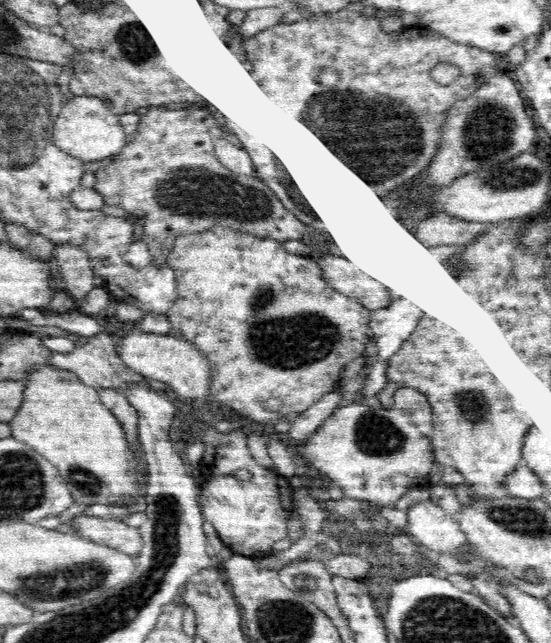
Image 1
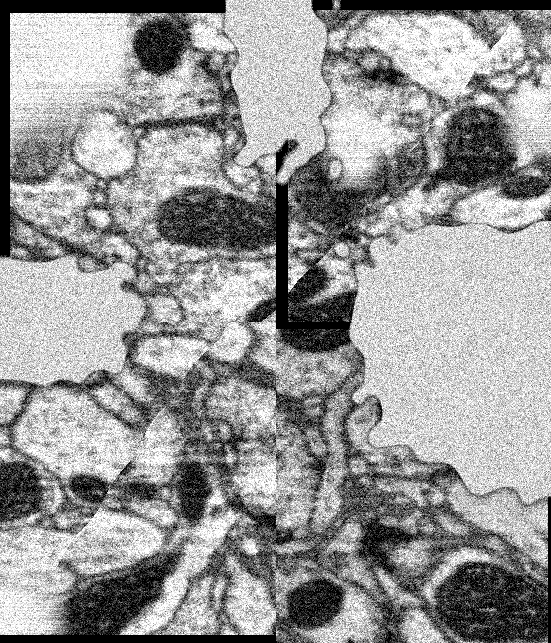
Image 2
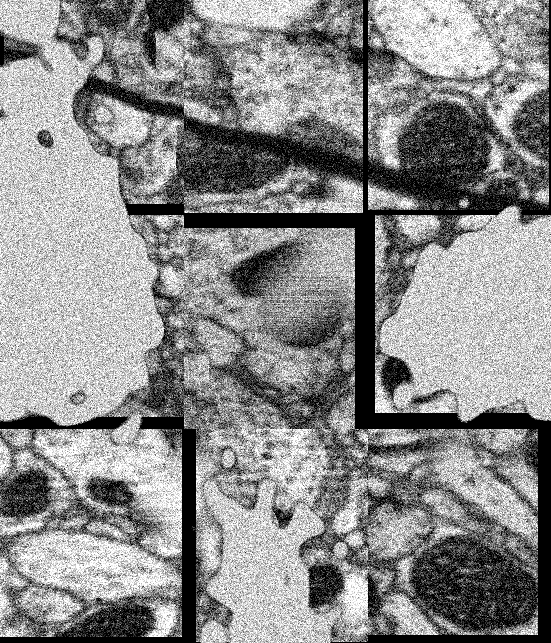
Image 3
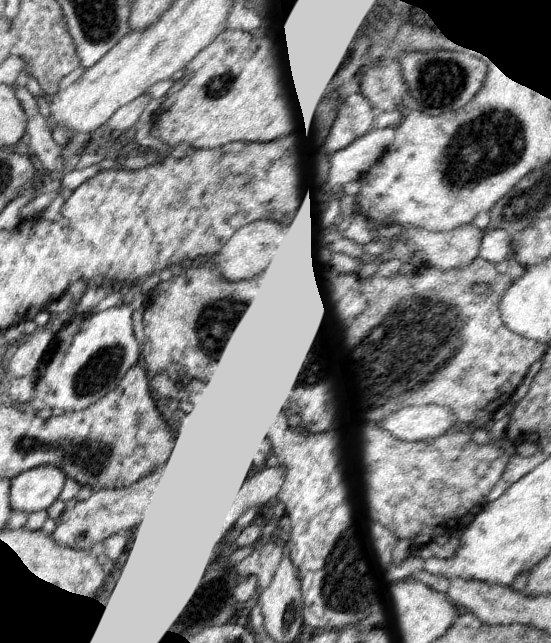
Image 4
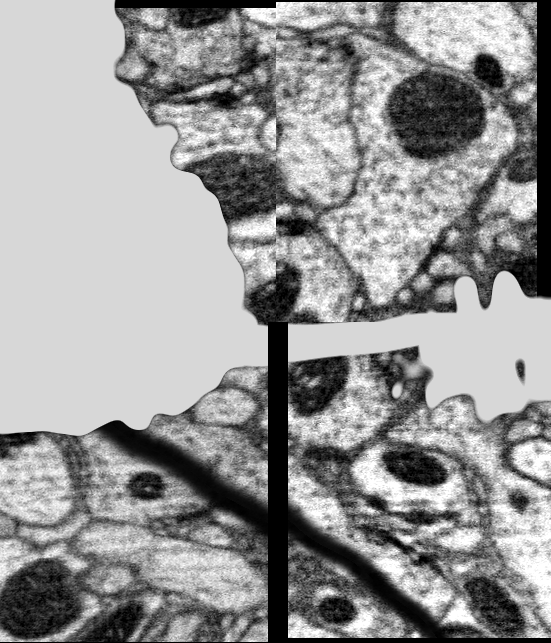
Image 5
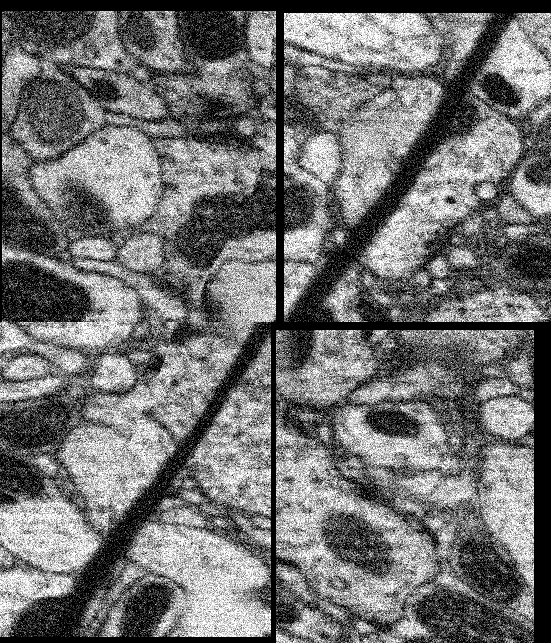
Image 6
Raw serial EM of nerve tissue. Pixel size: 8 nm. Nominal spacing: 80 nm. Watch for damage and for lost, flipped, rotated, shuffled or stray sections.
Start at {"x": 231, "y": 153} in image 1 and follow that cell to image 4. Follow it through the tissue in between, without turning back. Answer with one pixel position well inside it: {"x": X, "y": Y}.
{"x": 421, "y": 422}

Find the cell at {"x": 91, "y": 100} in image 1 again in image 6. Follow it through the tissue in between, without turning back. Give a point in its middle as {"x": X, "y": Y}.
{"x": 113, "y": 182}

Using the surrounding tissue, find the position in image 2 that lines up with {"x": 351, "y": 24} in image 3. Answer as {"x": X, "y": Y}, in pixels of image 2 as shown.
{"x": 365, "y": 48}

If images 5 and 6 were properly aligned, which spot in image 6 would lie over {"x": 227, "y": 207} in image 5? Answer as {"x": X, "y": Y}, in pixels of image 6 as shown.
{"x": 250, "y": 220}

